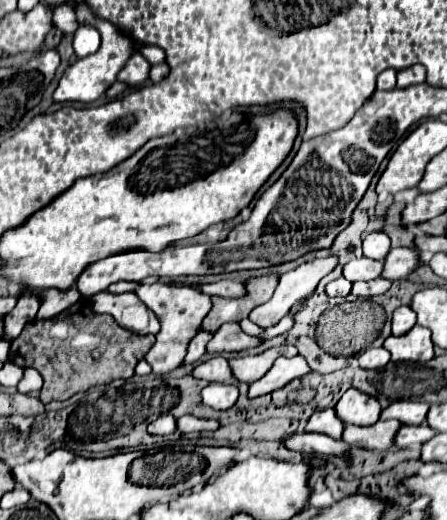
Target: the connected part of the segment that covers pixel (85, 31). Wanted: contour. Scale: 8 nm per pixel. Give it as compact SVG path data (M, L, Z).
M78 27L78 31L74 33L74 41L72 41L74 53L78 57L88 57L92 53L96 53L100 49L100 37L98 31L94 27Z

